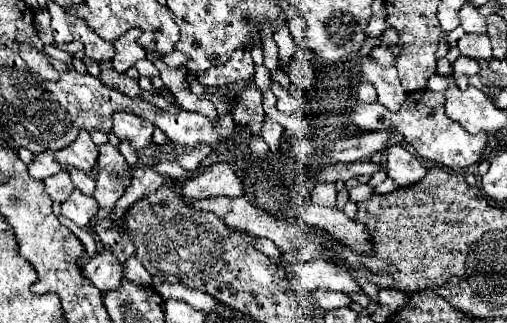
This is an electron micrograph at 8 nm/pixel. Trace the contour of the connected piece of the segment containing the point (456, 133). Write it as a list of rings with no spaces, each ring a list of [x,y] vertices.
[[[418,90],[408,94],[404,106],[396,114],[392,114],[390,110],[384,110],[380,102],[358,104],[350,112],[350,120],[360,132],[396,130],[416,150],[418,156],[432,160],[444,168],[464,170],[482,160],[482,152],[487,146],[488,138],[484,138],[484,134],[476,134],[476,136],[468,134],[458,122],[446,116],[442,106],[444,106],[444,94],[438,94],[432,90]]]

